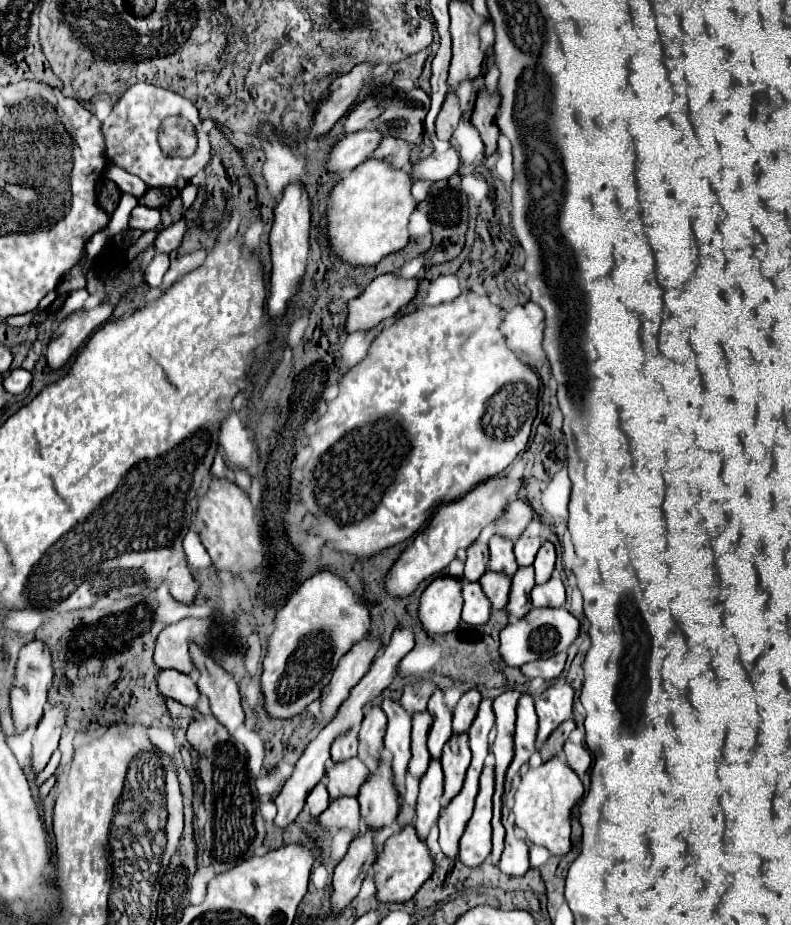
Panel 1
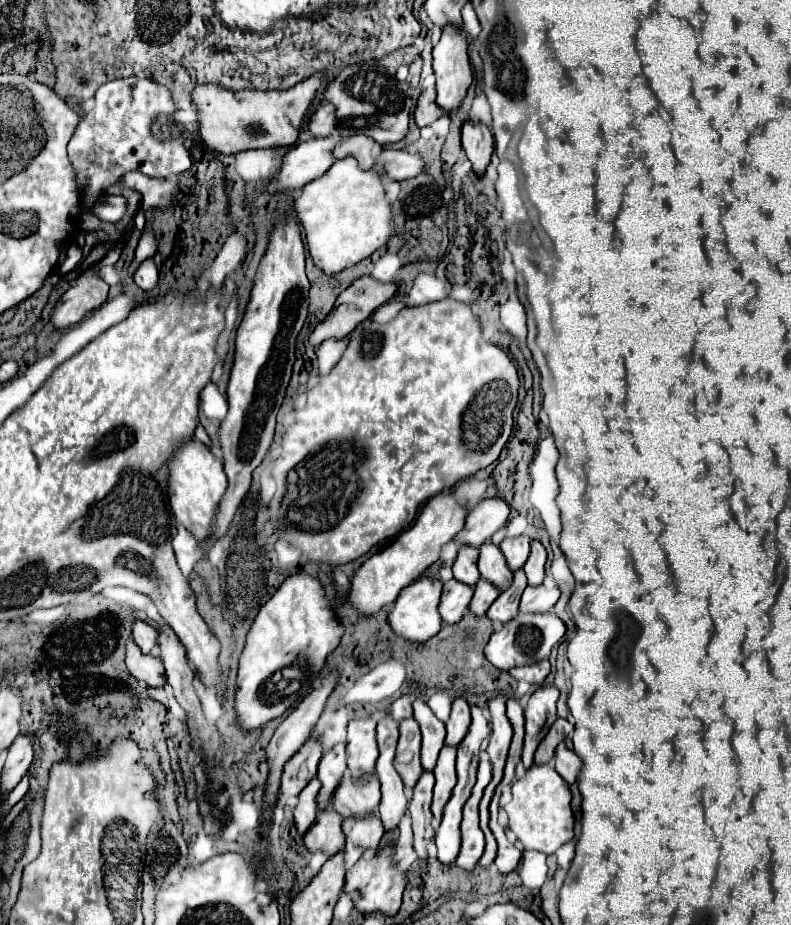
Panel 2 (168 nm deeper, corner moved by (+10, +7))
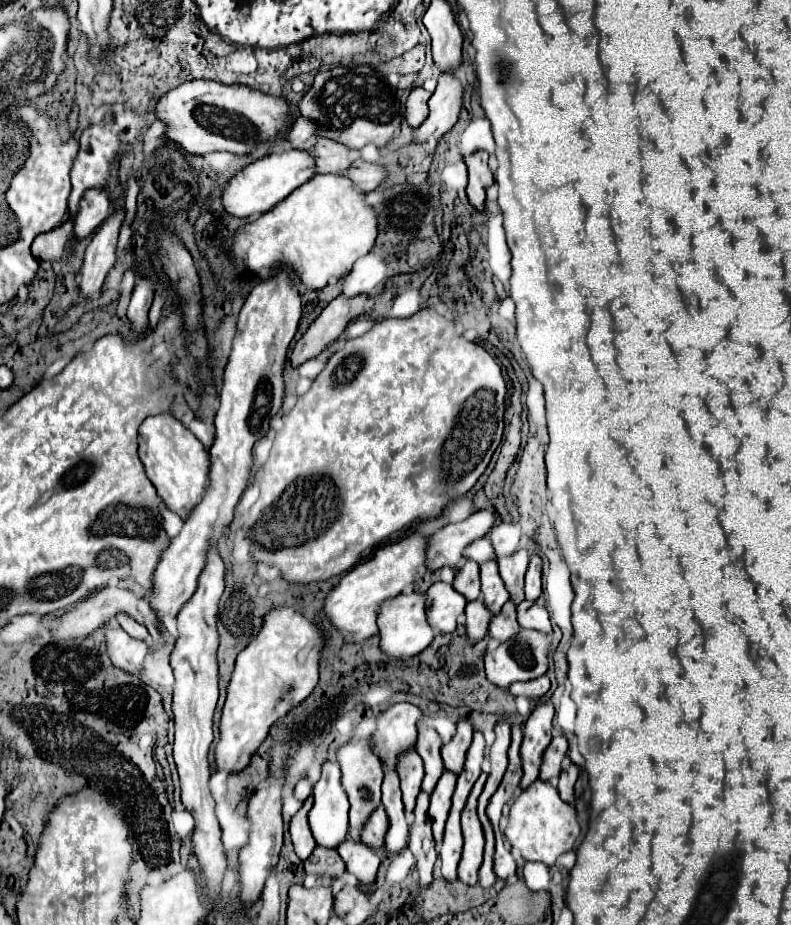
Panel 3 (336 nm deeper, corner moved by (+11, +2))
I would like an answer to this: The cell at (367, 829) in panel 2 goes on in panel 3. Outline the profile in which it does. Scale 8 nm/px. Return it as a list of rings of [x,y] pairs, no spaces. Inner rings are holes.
[[[345,840],[337,852],[341,854],[347,872],[351,872],[353,876],[357,876],[357,880],[361,884],[373,884],[377,878],[377,868],[379,868],[379,854],[375,850],[371,850],[369,846],[365,846],[363,842],[355,842],[355,840]]]

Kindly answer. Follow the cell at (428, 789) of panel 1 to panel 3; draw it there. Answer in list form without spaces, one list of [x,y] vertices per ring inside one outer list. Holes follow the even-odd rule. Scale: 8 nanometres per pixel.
[[[421,792],[417,796],[417,806],[415,806],[415,822],[413,830],[409,836],[409,850],[413,852],[417,860],[417,872],[419,872],[419,884],[429,886],[433,882],[433,864],[437,860],[435,852],[435,842],[431,834],[431,822],[429,822],[429,794]]]

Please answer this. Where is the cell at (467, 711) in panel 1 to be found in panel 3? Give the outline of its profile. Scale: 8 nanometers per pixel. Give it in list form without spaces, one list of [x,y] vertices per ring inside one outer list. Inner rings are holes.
[[[459,720],[457,734],[453,736],[453,740],[449,744],[445,744],[441,748],[445,770],[449,770],[453,774],[459,774],[463,770],[465,754],[467,754],[469,746],[471,746],[471,740],[473,740],[473,728],[471,728],[471,724],[467,720]]]

